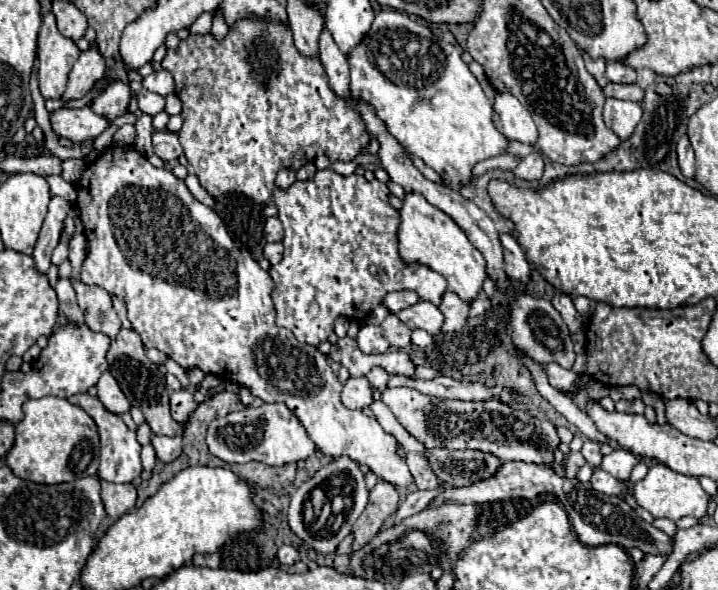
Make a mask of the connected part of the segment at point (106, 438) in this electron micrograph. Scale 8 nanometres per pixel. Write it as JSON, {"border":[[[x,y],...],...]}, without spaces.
{"border":[[[78,394],[78,396],[72,396],[68,398],[72,404],[80,406],[82,410],[86,410],[96,426],[98,426],[98,432],[100,432],[100,468],[98,468],[98,476],[106,482],[132,482],[136,476],[140,476],[142,472],[142,464],[140,464],[140,444],[136,440],[136,432],[128,430],[128,426],[112,412],[108,412],[98,398],[92,398],[88,394]]]}

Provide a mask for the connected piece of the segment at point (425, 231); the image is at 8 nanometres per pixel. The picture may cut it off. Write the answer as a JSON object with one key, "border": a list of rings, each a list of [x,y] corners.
{"border":[[[406,192],[400,208],[398,228],[398,252],[406,262],[420,262],[436,270],[448,280],[448,290],[456,292],[464,300],[474,300],[482,290],[486,278],[486,260],[480,250],[468,240],[464,230],[440,208],[428,204],[418,192]]]}

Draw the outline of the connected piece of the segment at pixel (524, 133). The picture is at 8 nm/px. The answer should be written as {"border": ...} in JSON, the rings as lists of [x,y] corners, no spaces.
{"border":[[[508,92],[496,94],[492,122],[508,140],[536,144],[538,128],[532,120],[530,112],[526,112],[526,108],[520,104],[520,100],[512,94],[508,94]]]}

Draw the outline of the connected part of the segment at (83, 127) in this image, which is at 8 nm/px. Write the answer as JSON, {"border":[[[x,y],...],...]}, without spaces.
{"border":[[[88,106],[76,110],[60,108],[50,114],[50,122],[52,122],[52,130],[58,136],[68,138],[74,144],[94,140],[110,126],[110,120],[106,116],[92,112]]]}

